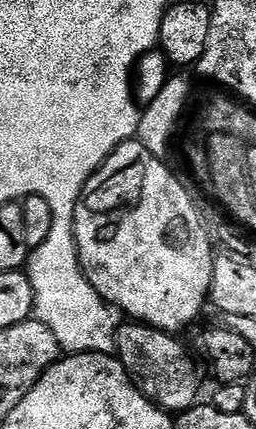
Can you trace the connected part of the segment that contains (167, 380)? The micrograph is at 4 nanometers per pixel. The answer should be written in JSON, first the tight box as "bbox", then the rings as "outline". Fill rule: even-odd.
{"bbox":[114,323,201,411],"outline":[[[121,323],[116,326],[114,347],[115,356],[126,373],[166,411],[184,411],[198,404],[197,392],[201,389],[201,381],[197,378],[198,362],[191,353],[189,358],[188,351],[177,342],[178,338],[161,329],[154,329],[152,325],[125,324],[129,325]]]}

